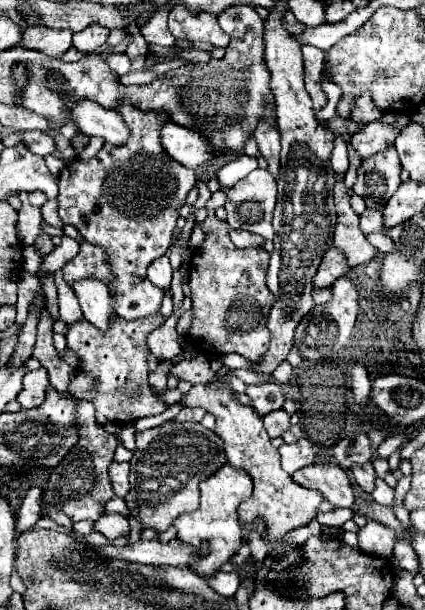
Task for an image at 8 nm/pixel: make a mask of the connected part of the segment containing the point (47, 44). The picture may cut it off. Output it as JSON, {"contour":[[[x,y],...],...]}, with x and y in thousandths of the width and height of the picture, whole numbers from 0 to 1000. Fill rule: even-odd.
{"contour":[[[61,46],[47,75],[104,85],[127,95],[146,95],[146,89],[169,79],[169,52],[122,46]]]}

